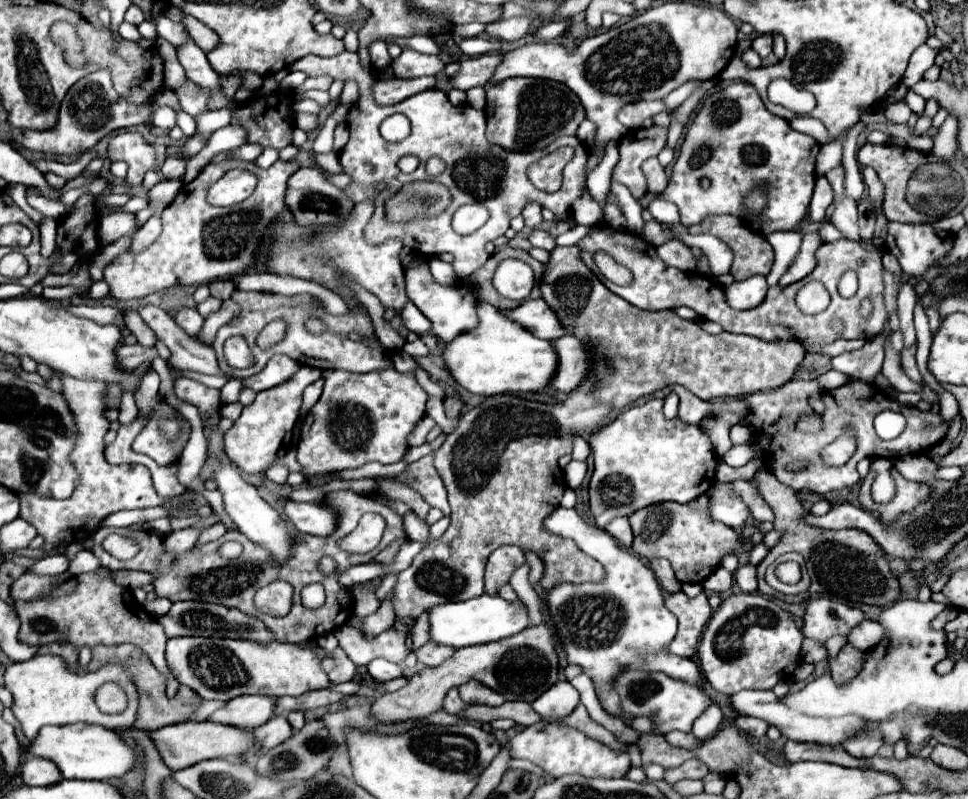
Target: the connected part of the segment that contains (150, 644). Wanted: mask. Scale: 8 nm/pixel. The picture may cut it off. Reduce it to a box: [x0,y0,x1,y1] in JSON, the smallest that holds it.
[16,569,178,697]

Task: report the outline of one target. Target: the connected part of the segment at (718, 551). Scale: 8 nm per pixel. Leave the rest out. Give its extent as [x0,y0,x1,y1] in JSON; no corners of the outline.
[628,497,740,583]

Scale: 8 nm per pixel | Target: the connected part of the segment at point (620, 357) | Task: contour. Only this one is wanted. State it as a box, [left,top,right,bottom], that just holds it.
[392,245,806,619]

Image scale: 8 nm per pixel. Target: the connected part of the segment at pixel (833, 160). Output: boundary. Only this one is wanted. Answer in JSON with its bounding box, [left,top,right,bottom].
[816,141,842,175]

